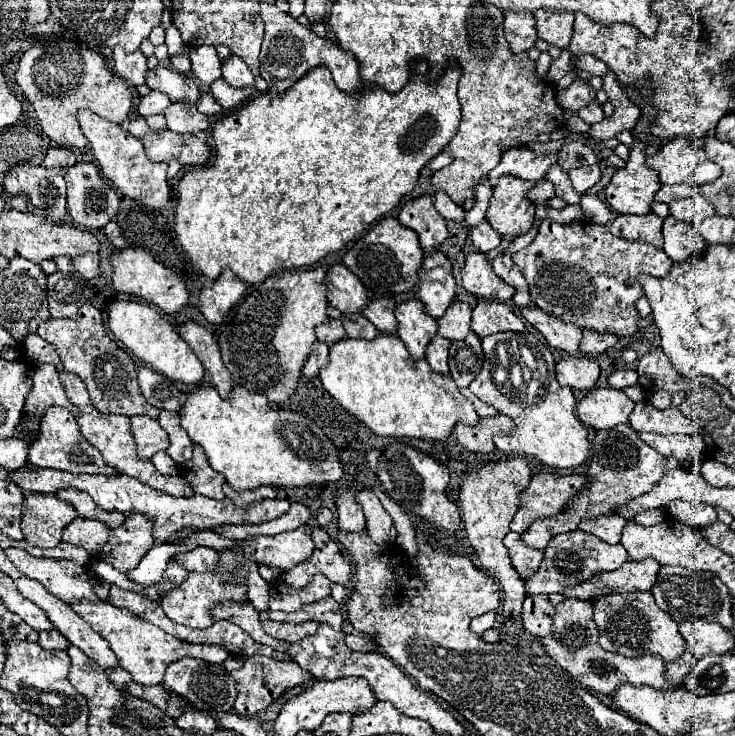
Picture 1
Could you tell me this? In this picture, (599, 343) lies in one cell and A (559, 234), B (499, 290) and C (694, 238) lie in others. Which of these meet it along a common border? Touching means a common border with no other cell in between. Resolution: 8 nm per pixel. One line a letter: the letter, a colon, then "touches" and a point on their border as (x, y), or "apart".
A: touches (601, 332)
B: apart
C: apart

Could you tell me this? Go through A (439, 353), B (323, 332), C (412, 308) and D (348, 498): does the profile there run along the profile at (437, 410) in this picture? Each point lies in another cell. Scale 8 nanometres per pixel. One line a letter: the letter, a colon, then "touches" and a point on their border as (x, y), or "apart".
A: touches (433, 367)
B: touches (337, 340)
C: touches (406, 349)
D: apart

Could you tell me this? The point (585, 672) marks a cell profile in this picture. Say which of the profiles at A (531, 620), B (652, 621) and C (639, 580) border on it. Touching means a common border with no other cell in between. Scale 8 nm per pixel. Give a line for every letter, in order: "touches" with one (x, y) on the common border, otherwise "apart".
A: touches (552, 626)
B: touches (618, 652)
C: touches (579, 598)

